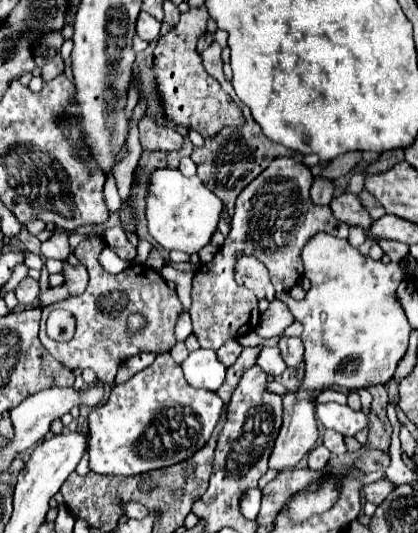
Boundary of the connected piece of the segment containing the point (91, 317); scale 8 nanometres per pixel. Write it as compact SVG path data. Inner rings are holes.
M88 237L74 249L76 259L88 269L88 275L90 275L88 289L78 297L64 299L64 301L52 303L42 309L40 341L50 351L50 355L54 359L58 359L64 367L68 367L72 371L74 369L92 369L96 373L98 381L114 383L116 369L122 359L132 357L142 351L160 355L160 353L168 353L174 347L174 343L176 343L174 325L182 313L182 305L180 305L176 291L170 289L166 285L166 281L162 279L162 275L148 265L134 263L116 275L106 273L98 265L98 259L96 259L100 249L104 249L104 245L106 243L102 237ZM54 309L66 309L76 317L78 325L76 325L76 335L72 341L58 343L46 335L46 319L48 319L48 313ZM132 313L140 313L146 319L146 325L138 333L126 333L126 337L122 339L124 349L120 349L120 329L126 329L126 319Z

